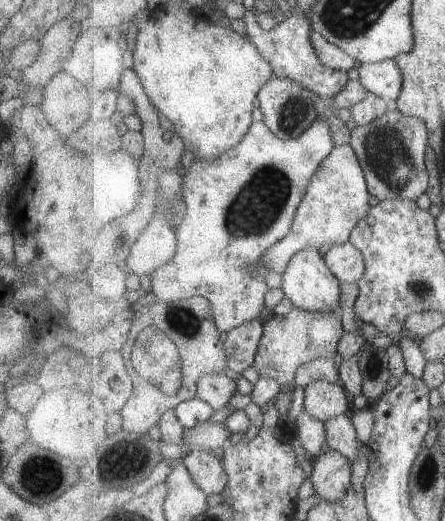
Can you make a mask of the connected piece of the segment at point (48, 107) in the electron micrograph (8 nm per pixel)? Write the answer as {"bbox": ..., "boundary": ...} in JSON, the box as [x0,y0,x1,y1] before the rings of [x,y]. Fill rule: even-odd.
{"bbox":[40,71,87,140],"boundary":[[[66,71],[58,72],[45,86],[40,108],[65,140],[87,121],[84,92],[84,86],[80,88],[74,77]]]}

